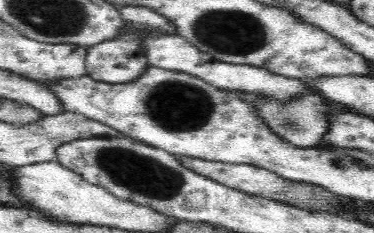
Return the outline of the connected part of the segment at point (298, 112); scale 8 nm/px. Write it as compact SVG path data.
M238 93L238 95L259 111L259 117L264 123L283 140L300 146L301 148L319 147L319 138L327 132L327 122L324 115L329 108L329 103L321 101L319 95L303 95L290 103L279 103L267 97L257 97L253 93Z

